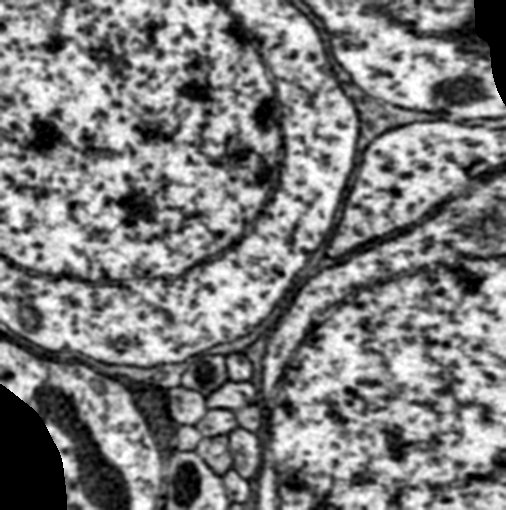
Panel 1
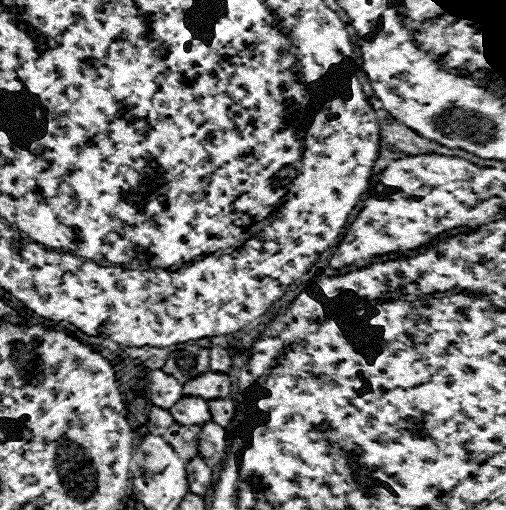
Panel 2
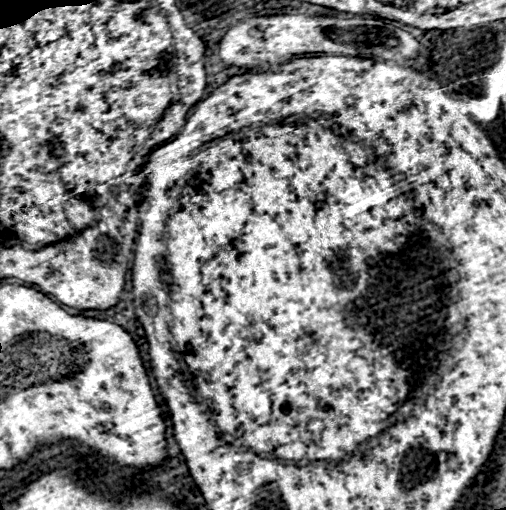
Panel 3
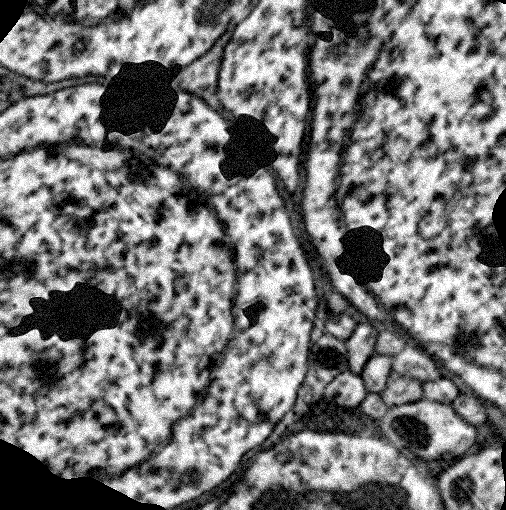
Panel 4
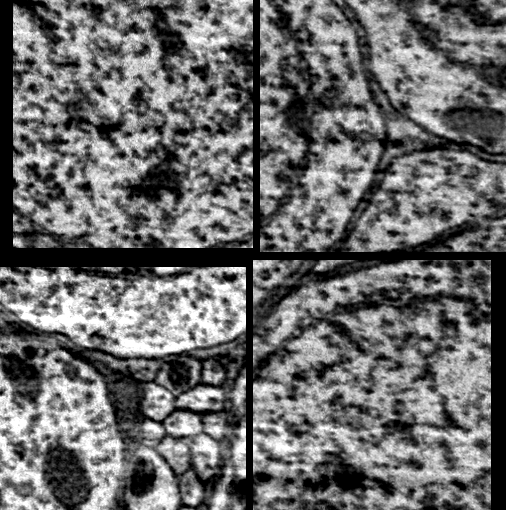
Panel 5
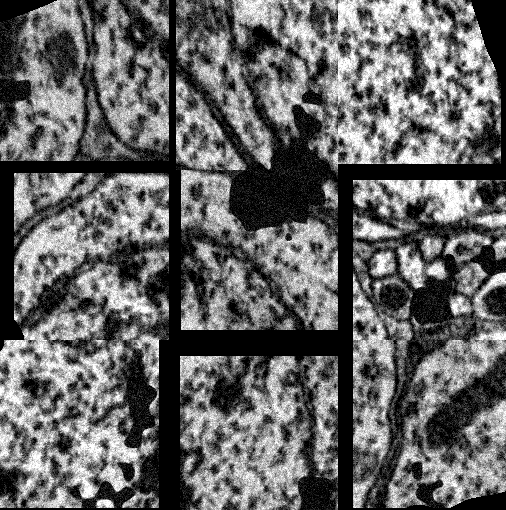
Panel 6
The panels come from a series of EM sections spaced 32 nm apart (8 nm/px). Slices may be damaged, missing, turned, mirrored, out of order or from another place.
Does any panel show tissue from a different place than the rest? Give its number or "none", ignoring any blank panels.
3

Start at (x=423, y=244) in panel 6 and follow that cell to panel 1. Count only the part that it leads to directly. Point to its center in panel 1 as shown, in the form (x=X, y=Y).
(x=249, y=417)

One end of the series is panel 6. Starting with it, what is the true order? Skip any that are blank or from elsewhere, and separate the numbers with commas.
6, 1, 4, 5, 2

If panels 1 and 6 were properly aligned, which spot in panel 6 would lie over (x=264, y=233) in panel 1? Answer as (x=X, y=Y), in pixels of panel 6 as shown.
(x=242, y=237)

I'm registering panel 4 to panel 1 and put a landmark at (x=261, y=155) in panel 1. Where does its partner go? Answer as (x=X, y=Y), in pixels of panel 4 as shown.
(x=172, y=196)

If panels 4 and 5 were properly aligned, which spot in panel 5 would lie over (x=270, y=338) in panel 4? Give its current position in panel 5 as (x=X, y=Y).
(x=175, y=313)

